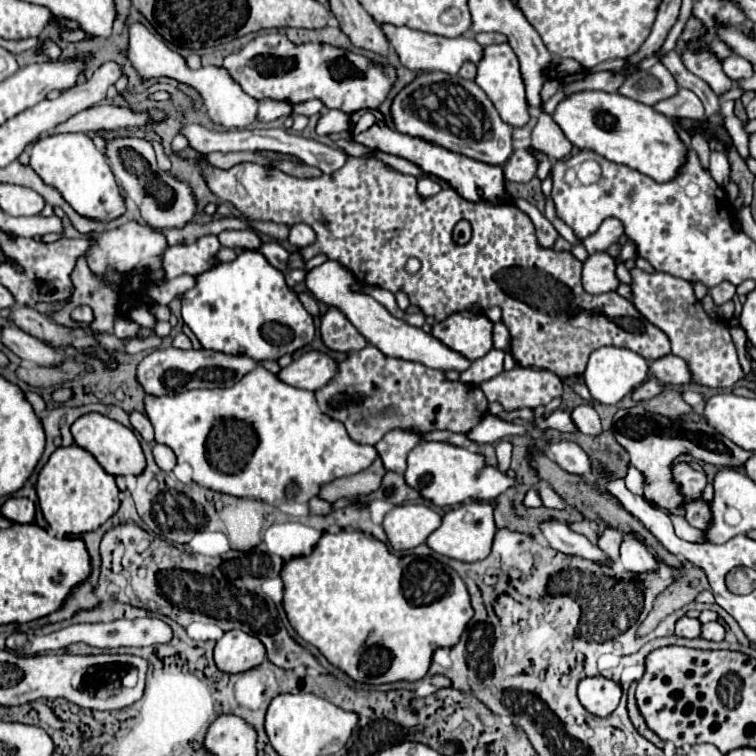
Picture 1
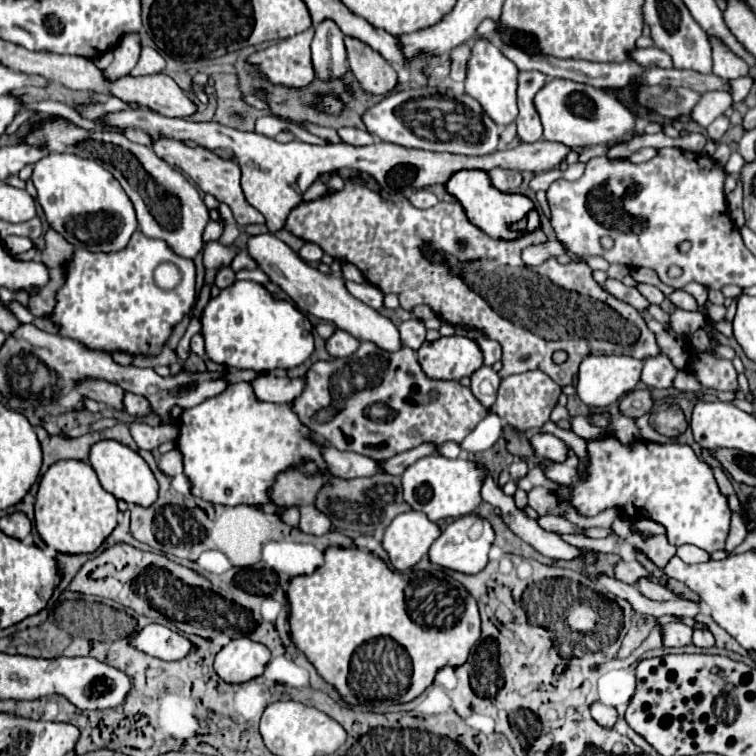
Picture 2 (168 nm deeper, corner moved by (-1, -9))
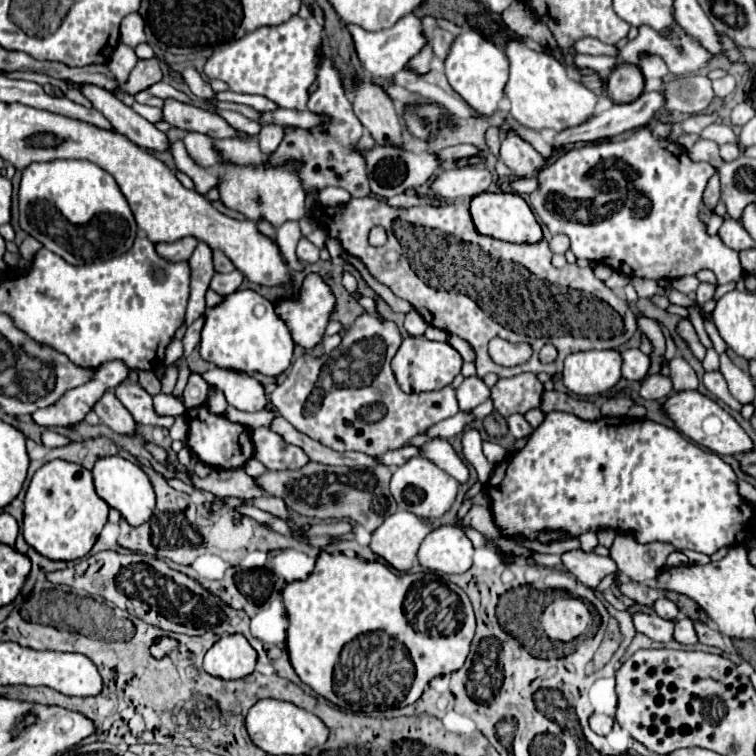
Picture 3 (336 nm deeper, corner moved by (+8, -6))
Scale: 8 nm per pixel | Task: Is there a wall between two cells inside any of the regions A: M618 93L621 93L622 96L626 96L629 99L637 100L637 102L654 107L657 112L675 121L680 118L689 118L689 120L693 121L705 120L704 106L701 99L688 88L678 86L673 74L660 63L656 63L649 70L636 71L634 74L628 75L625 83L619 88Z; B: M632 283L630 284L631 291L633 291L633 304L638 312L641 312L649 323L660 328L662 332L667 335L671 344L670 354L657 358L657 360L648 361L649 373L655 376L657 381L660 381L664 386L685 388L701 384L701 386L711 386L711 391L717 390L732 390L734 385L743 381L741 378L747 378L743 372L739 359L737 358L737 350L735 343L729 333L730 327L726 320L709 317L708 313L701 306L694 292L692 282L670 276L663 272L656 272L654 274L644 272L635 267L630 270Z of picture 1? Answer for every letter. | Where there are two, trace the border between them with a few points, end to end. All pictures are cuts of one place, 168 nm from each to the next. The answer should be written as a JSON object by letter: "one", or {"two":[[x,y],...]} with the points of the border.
{"A":{"two":[[680,87],[677,93],[662,99],[654,107]]},"B":{"two":[[670,353],[677,355],[684,361],[690,373],[692,383]]}}

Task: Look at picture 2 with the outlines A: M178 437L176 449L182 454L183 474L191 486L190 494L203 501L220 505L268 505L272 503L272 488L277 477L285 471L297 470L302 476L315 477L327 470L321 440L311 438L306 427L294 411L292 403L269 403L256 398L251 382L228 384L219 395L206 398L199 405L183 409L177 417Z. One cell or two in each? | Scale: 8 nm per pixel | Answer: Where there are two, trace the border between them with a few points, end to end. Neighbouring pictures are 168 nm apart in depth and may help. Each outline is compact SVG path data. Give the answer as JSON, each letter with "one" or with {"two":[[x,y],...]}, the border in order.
{"A":"one"}

